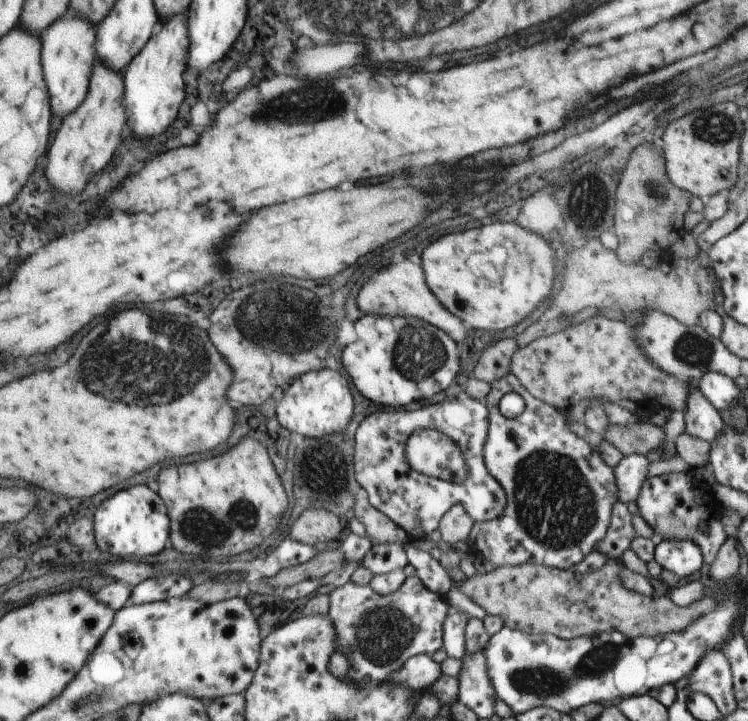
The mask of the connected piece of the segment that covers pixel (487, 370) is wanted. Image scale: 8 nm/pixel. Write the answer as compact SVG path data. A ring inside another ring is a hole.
M501 339L484 348L473 367L473 376L488 385L509 373L511 356L518 348L514 339Z

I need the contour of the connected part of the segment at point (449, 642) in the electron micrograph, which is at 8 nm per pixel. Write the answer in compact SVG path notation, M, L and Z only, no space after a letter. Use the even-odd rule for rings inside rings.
M448 606L447 618L443 622L443 650L449 658L460 659L464 655L464 634L469 619L461 610Z

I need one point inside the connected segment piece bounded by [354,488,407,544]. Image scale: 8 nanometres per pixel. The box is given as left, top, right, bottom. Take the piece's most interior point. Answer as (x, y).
(378, 528)

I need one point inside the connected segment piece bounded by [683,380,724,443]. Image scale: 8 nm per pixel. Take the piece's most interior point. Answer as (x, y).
(701, 420)

